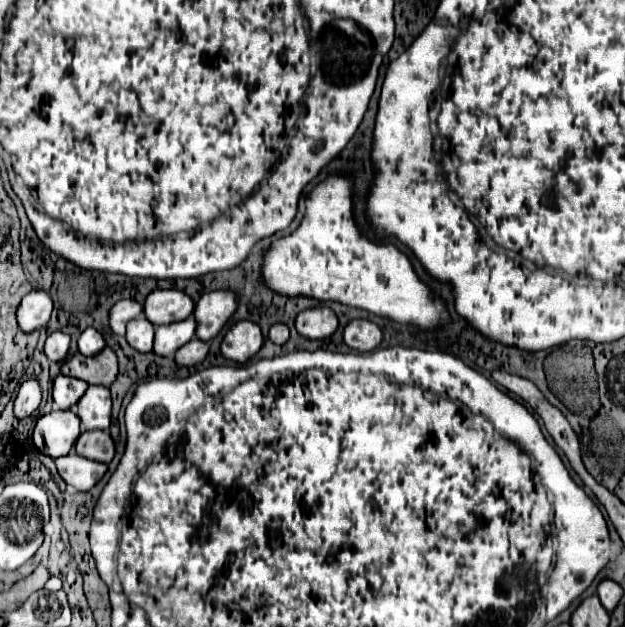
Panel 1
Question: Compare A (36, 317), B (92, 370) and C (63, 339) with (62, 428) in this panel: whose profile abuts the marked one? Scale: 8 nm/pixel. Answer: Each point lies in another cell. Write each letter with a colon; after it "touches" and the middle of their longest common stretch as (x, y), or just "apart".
A: apart
B: apart
C: apart

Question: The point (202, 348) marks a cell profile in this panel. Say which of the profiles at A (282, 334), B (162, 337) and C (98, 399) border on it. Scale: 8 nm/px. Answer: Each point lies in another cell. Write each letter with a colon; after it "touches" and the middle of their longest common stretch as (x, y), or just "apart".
A: apart
B: touches (183, 345)
C: apart

